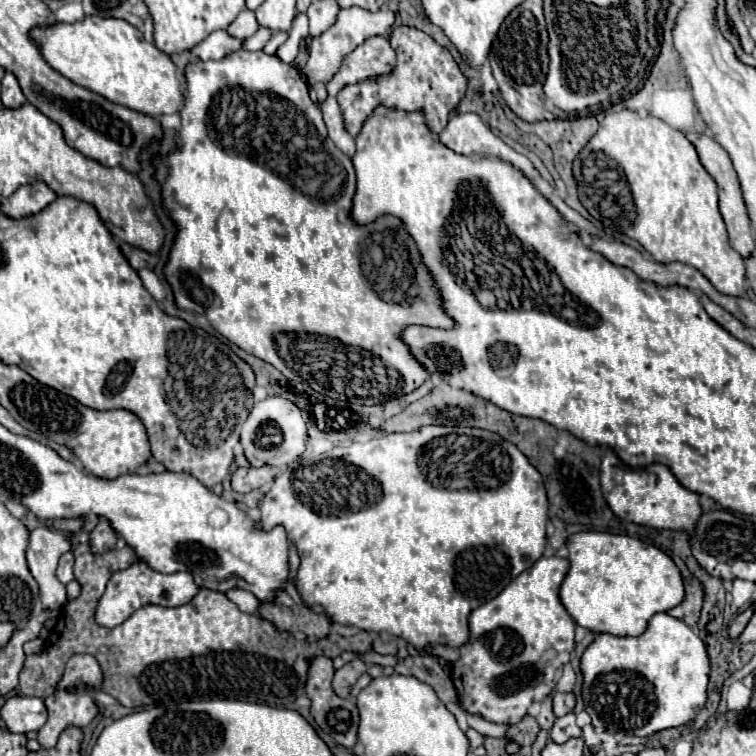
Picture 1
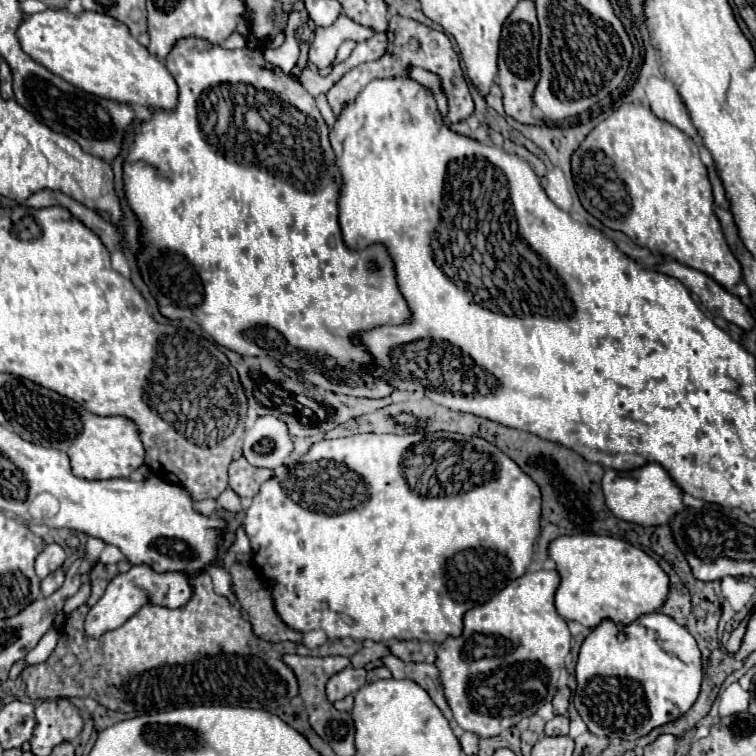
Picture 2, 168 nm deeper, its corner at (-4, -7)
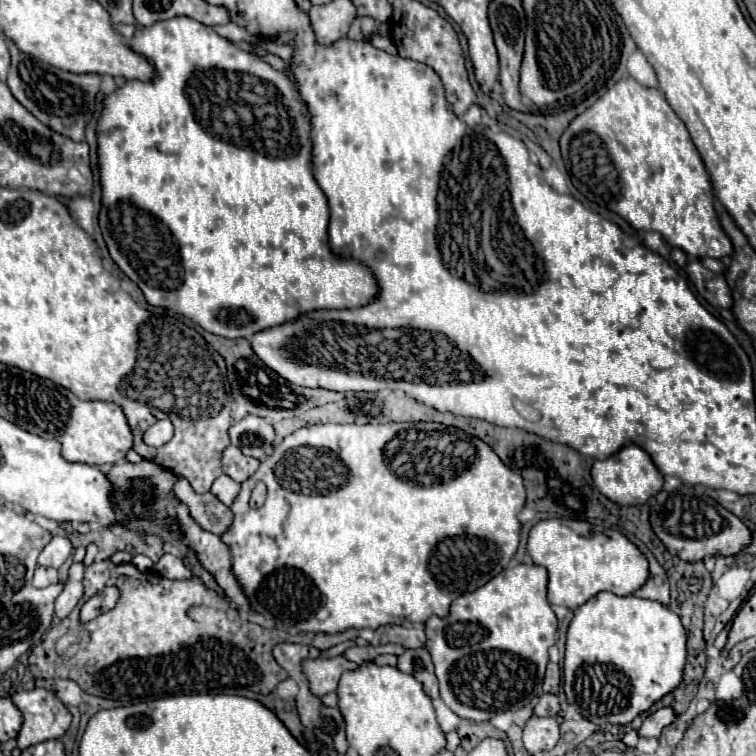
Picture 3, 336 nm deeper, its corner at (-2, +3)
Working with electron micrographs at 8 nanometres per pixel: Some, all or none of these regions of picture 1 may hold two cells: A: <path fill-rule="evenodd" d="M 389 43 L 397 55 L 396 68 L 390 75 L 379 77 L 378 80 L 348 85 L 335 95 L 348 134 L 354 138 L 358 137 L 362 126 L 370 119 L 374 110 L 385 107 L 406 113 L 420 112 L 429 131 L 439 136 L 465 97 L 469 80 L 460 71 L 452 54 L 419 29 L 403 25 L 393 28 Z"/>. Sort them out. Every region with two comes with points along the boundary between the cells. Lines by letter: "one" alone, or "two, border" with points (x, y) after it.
A: one

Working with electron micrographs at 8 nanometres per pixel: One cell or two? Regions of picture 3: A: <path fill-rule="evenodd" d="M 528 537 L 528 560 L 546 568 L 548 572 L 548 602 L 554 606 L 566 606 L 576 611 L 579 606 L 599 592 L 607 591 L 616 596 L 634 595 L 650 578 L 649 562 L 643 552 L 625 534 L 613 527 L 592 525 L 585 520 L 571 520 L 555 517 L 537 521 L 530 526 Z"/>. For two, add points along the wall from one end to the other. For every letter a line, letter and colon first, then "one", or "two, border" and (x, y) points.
A: one

